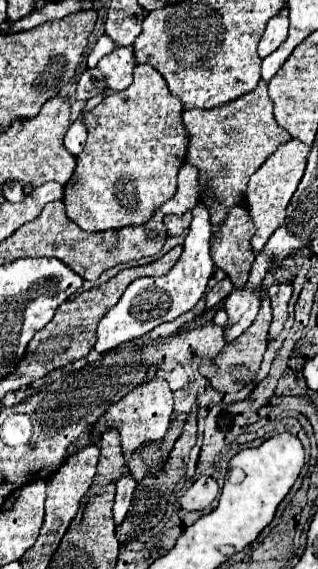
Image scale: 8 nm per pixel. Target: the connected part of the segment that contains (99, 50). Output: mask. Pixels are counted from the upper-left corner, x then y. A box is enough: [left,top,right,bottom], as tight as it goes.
[86,34,116,68]

